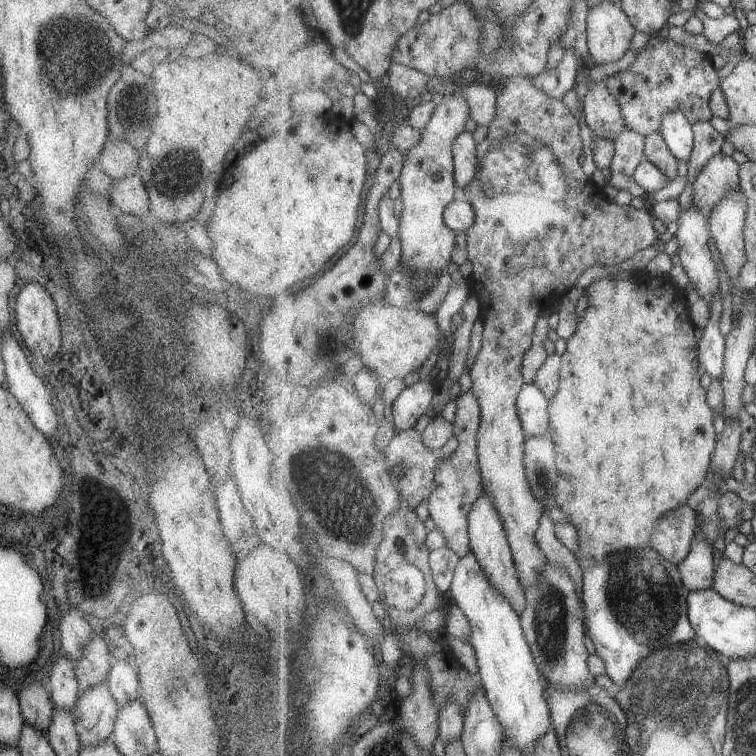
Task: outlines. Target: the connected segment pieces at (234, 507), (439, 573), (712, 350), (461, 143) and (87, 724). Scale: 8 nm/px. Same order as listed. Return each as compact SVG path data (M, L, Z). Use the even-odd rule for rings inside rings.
M225 480L225 484L217 484L215 490L217 490L215 502L223 534L229 540L233 553L241 560L260 543L252 518L241 506L237 488L231 480Z
M448 546L430 552L430 567L438 589L448 600L453 586L456 566L459 564L460 555Z
M717 293L711 302L709 324L703 328L697 348L701 369L710 377L722 378L722 368L726 355L726 338L721 334L721 312L723 312L723 296Z
M463 131L453 143L456 184L461 193L467 189L477 178L478 169L478 144L474 133Z
M106 684L80 692L73 708L75 733L80 744L99 744L111 737L118 707Z

